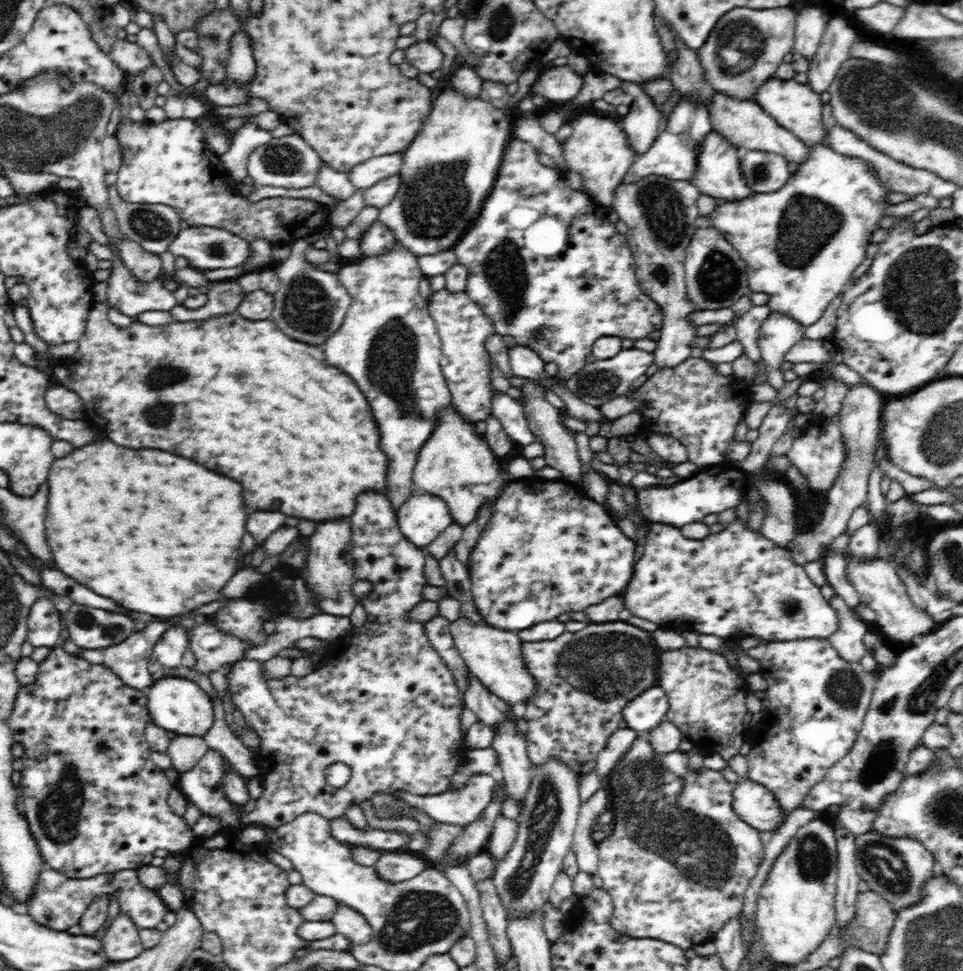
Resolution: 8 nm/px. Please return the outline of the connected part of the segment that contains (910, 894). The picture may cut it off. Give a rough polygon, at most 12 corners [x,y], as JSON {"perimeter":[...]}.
{"perimeter":[[855,838],[855,865],[895,912],[940,874],[913,838]]}

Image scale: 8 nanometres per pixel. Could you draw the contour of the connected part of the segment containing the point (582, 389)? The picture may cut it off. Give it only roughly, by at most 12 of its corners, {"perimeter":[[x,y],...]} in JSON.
{"perimeter":[[632,347],[586,363],[565,386],[600,407],[627,395],[654,355]]}

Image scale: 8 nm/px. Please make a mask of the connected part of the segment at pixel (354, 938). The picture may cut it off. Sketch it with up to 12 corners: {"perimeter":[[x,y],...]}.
{"perimeter":[[337,901],[330,921],[352,947],[370,942],[363,915]]}

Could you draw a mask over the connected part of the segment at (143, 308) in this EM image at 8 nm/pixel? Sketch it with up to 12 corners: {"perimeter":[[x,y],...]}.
{"perimeter":[[112,254],[110,307],[134,317],[172,310],[176,293],[160,279],[136,280]]}

